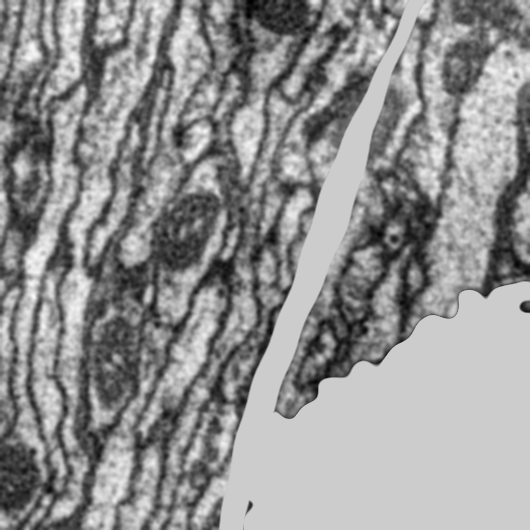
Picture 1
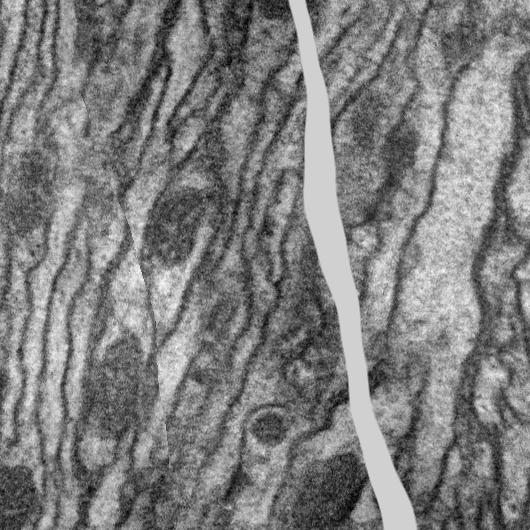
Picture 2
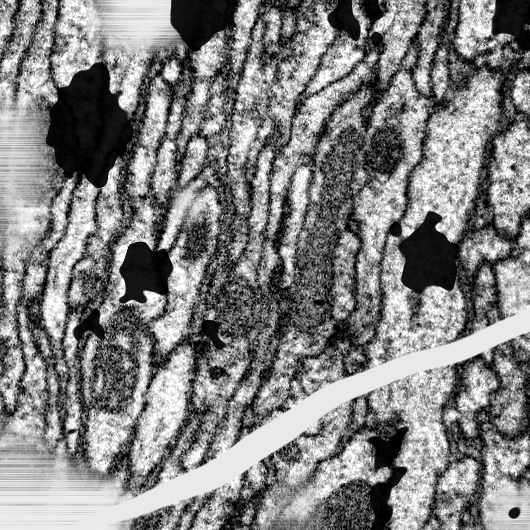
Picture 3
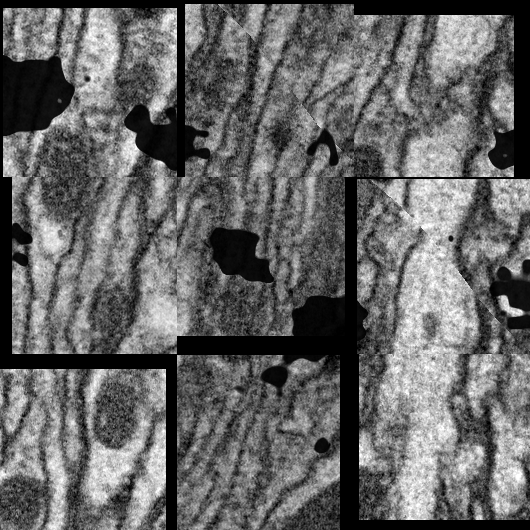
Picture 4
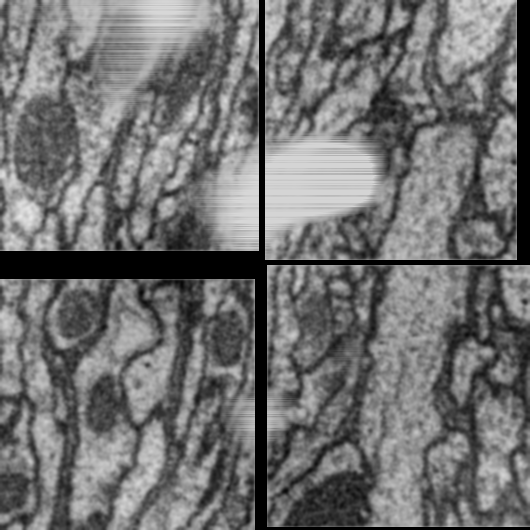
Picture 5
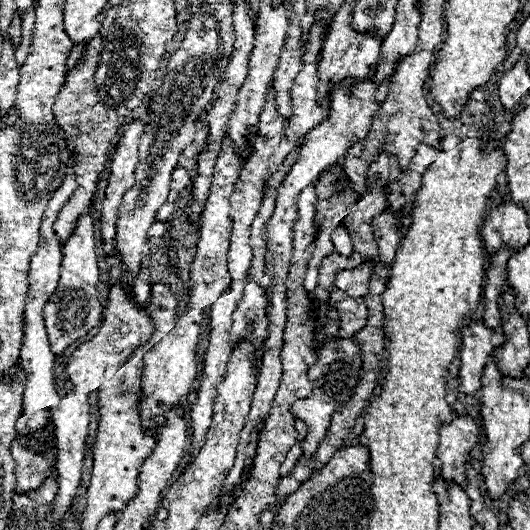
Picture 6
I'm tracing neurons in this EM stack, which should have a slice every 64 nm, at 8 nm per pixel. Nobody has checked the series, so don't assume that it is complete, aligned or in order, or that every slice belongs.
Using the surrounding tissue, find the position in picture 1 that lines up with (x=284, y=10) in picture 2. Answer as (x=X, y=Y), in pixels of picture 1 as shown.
(x=287, y=21)

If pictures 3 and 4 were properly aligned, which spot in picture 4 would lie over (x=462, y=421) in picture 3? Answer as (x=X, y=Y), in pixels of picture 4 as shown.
(x=473, y=409)

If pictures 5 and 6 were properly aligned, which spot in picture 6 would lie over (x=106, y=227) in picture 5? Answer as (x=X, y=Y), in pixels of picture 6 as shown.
(x=100, y=250)

